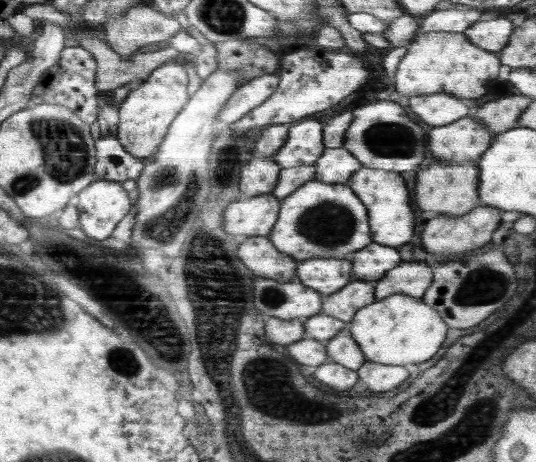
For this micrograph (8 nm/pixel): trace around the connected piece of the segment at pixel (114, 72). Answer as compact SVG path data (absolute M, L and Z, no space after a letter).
M79 38L79 43L97 62L95 87L99 94L129 85L133 81L145 81L153 70L173 62L180 53L174 47L167 46L152 53L135 54L129 61L123 61L103 40Z

